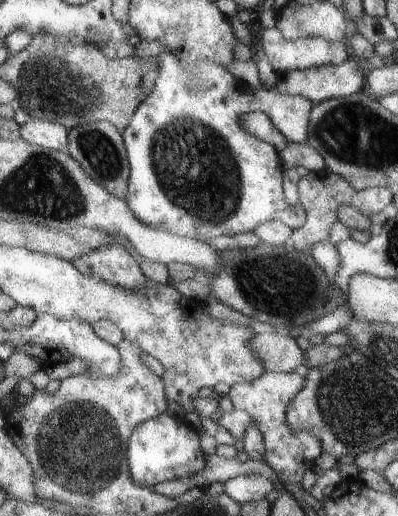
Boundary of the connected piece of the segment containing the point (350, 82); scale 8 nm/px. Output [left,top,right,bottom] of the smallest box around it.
[274,60,366,104]

